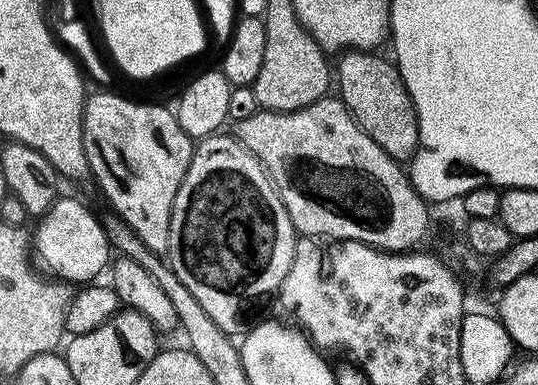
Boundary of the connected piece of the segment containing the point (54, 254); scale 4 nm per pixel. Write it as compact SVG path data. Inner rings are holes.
M56 197L54 205L38 219L39 227L35 234L33 230L33 254L37 259L38 269L44 275L68 284L87 284L98 279L95 277L103 269L103 273L108 269L113 258L111 242L103 231L101 218L85 203L78 202L75 198L63 197Z

